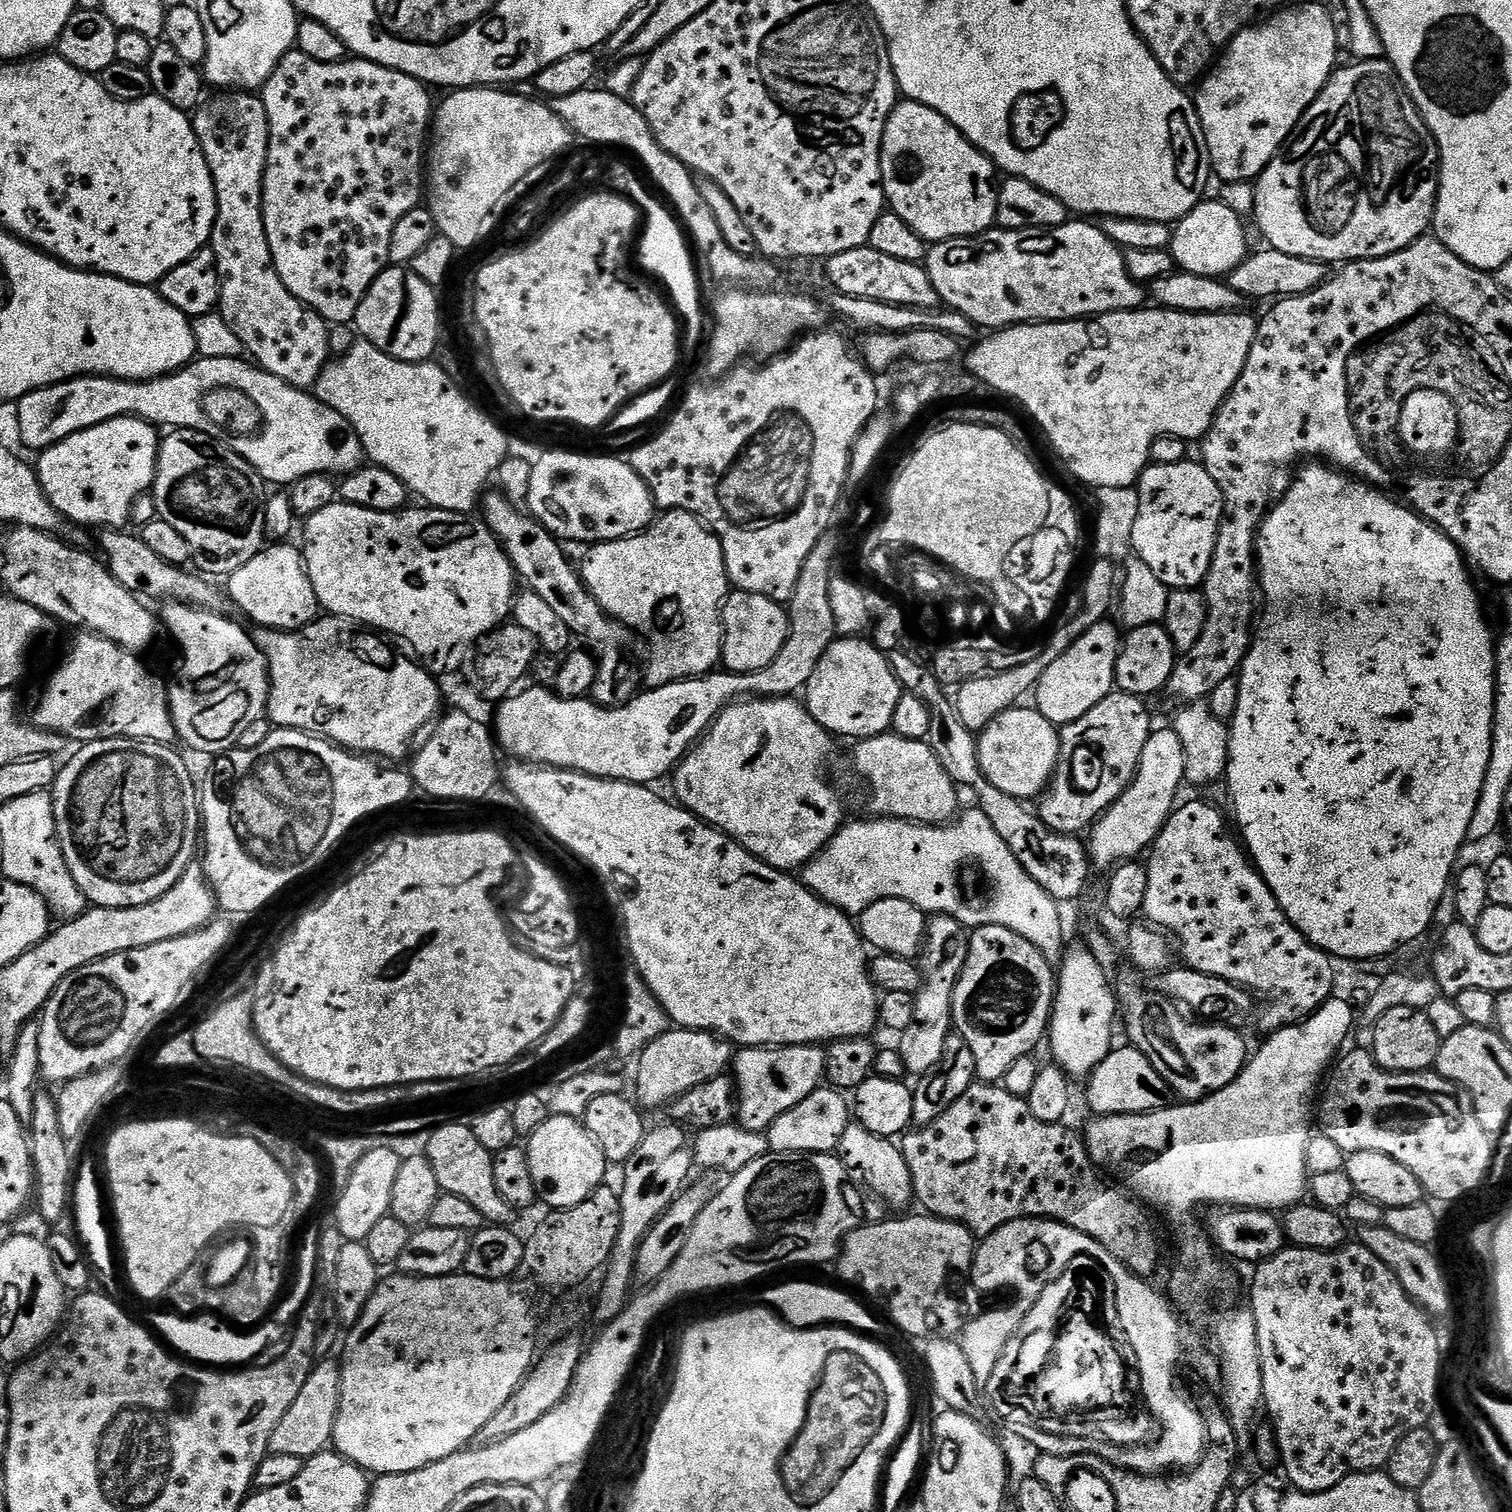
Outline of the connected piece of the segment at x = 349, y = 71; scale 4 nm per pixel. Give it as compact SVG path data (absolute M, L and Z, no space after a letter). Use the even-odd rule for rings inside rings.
M293 50L286 53L282 58L282 62L274 70L274 74L270 74L270 78L264 84L262 89L262 99L266 106L266 114L270 122L270 150L266 158L266 174L264 175L264 189L262 190L262 212L264 214L264 225L266 226L266 238L270 242L270 254L274 266L278 270L278 278L282 278L282 282L286 286L286 290L290 290L290 294L294 294L294 298L298 298L304 303L305 308L312 309L320 315L323 320L327 320L332 326L348 326L356 319L356 311L358 306L362 306L362 298L366 298L366 294L370 290L370 286L380 277L381 272L389 267L388 255L390 254L390 238L394 238L394 226L398 226L400 221L406 214L410 214L410 210L421 207L422 197L426 192L426 145L430 140L430 125L434 115L434 100L432 104L432 96L428 92L423 80L415 80L410 74L399 72L393 68L387 68L381 64L375 64L369 60L361 60L359 58L345 58L336 64L327 64L326 62L314 62L314 58L310 58L304 52Z

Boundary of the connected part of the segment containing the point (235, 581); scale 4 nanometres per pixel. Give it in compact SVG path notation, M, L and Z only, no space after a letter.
M276 542L271 545L273 548L261 548L258 555L246 562L246 566L234 570L227 577L226 584L233 602L253 620L253 625L295 632L321 615L322 609L304 566L301 549L290 545L288 542Z

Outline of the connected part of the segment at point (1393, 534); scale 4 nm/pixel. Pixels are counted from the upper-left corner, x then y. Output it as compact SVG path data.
M1308 462L1300 473L1295 473L1290 487L1281 500L1276 501L1268 510L1256 533L1256 563L1258 565L1258 584L1262 589L1262 600L1268 603L1268 613L1264 621L1259 621L1252 637L1252 646L1244 656L1244 663L1238 669L1238 710L1230 721L1230 735L1228 737L1228 770L1226 785L1228 796L1232 799L1232 812L1236 815L1236 824L1240 827L1239 839L1246 849L1255 869L1260 877L1268 883L1268 888L1280 904L1280 909L1286 918L1299 930L1313 946L1327 952L1333 958L1341 956L1344 960L1355 962L1375 956L1390 955L1397 951L1399 944L1408 944L1416 940L1429 927L1433 927L1436 911L1442 902L1442 894L1450 890L1454 880L1456 859L1460 856L1460 847L1468 840L1470 818L1474 818L1474 806L1482 794L1482 782L1486 782L1486 766L1490 766L1492 753L1492 719L1496 709L1496 650L1494 636L1484 621L1484 612L1480 609L1480 596L1472 585L1473 573L1464 559L1464 553L1445 534L1442 529L1419 516L1417 512L1397 502L1391 495L1381 489L1359 479L1353 478L1335 467L1324 462Z

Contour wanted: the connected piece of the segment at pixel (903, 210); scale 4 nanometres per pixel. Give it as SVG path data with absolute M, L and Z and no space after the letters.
M901 99L890 114L882 134L880 173L887 207L897 212L925 242L977 236L996 224L997 169L984 153L960 133L945 116L917 100Z

